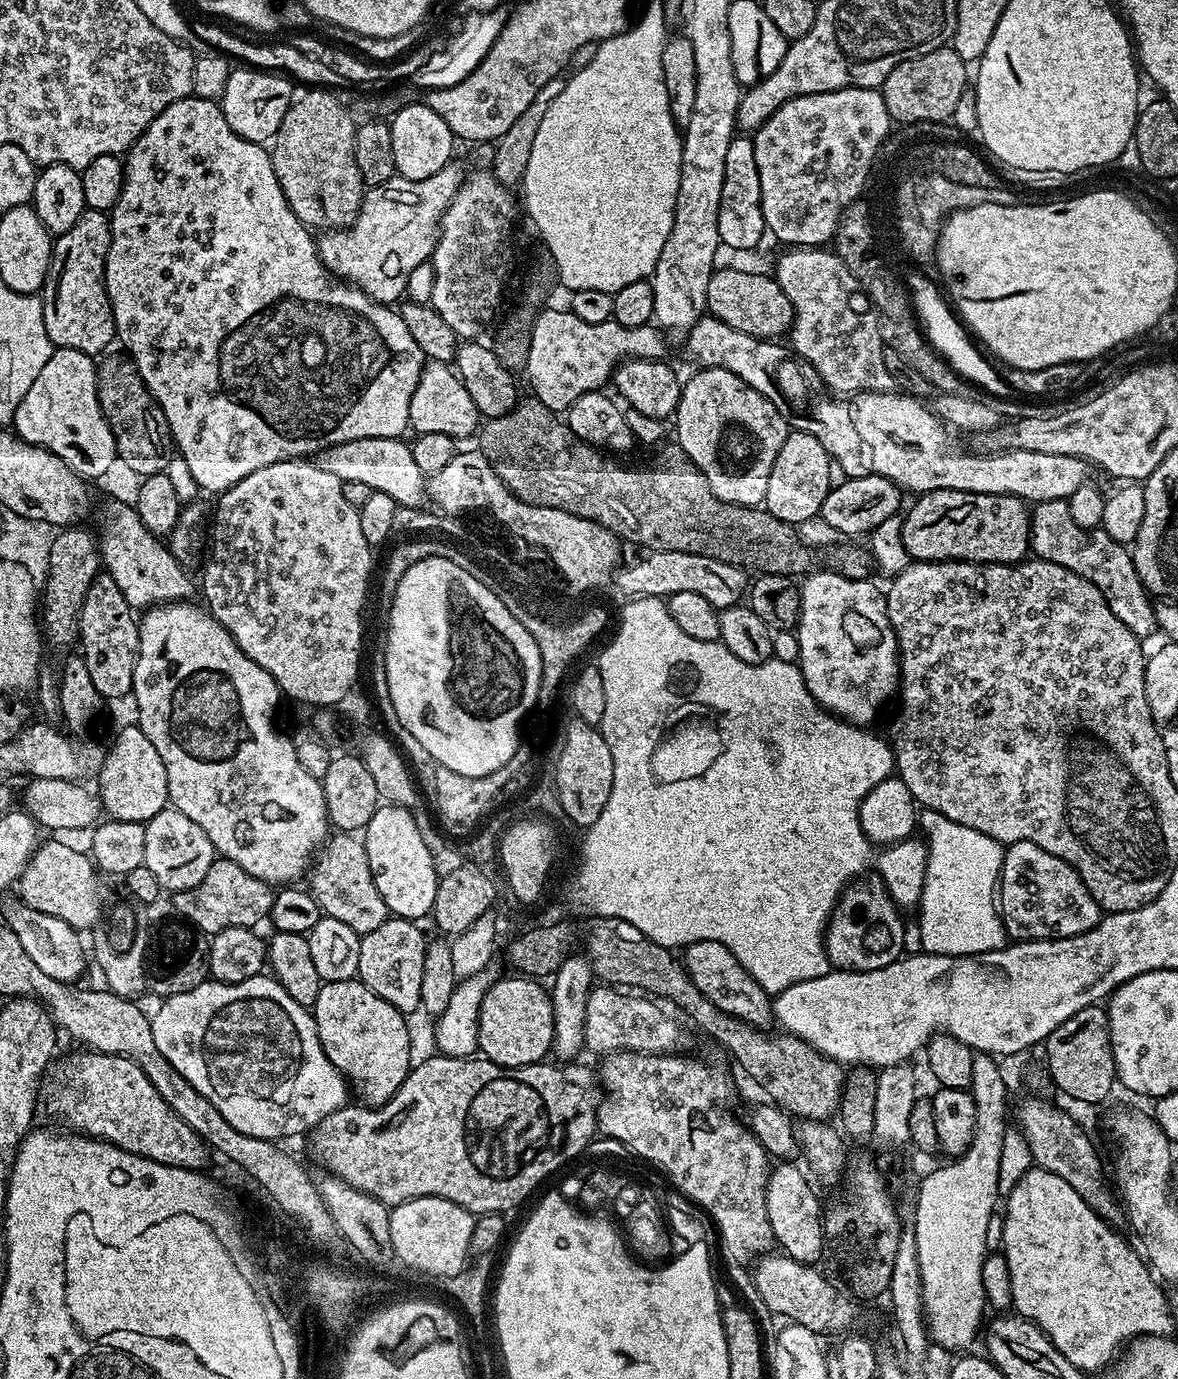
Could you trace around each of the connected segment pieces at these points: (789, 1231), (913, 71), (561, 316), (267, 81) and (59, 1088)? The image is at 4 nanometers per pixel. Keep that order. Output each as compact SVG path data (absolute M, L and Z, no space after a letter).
M792 1162L777 1164L780 1165L777 1168L775 1165L769 1171L766 1186L766 1214L770 1218L773 1241L783 1255L803 1264L815 1265L816 1259L823 1254L824 1248L826 1252L824 1217L822 1207L820 1208L820 1200L816 1197L817 1189L803 1167L795 1168Z
M951 46L922 54L918 58L910 58L894 66L882 85L886 110L900 126L916 123L943 124L951 121L954 106L958 106L958 98L962 98L962 94L969 91L969 88L969 65Z
M549 307L541 312L534 322L533 337L530 341L526 373L528 372L528 380L532 383L531 395L541 400L552 412L567 413L572 403L581 398L582 394L601 391L605 387L603 384L613 379L616 369L625 360L661 359L665 355L663 335L665 336L665 333L651 323L631 328L622 326L614 319L606 322L582 322L582 318L578 318L571 310L564 309L563 312L560 308Z
M251 66L233 67L230 78L226 78L226 90L218 101L226 126L250 142L267 145L282 126L286 110L290 110L294 99L292 87L293 81L287 75Z
M84 1050L81 1056L68 1056L60 1065L51 1069L50 1075L47 1077L46 1083L42 1088L42 1108L49 1112L56 1120L61 1120L65 1129L71 1130L76 1134L85 1136L94 1136L108 1143L118 1146L122 1150L126 1150L130 1154L138 1154L142 1158L150 1158L159 1164L165 1164L171 1168L187 1168L190 1172L200 1172L208 1164L208 1155L210 1149L205 1144L203 1138L199 1136L190 1126L186 1126L186 1122L182 1118L178 1118L178 1114L174 1114L174 1110L170 1110L170 1106L166 1106L166 1098L162 1098L162 1094L158 1094L158 1090L154 1090L154 1082L150 1082L150 1078L146 1078L144 1071L133 1060L127 1056L110 1056L107 1052L97 1052L95 1050Z

